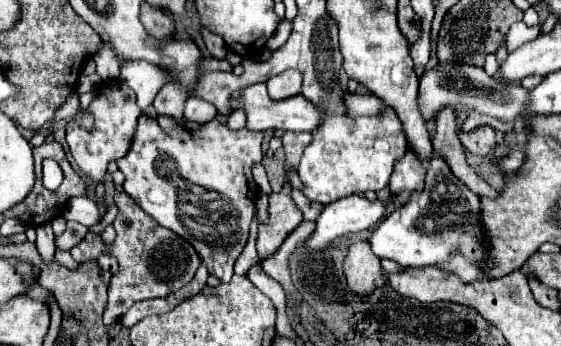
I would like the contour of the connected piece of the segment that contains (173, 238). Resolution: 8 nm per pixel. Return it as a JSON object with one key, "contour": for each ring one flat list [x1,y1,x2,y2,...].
{"contour":[[116,192,114,202,118,206,114,220,116,240,110,250,120,262,120,272,112,276,108,286,108,304,104,310,106,326,118,322,138,300,160,298,168,296,174,290,180,290,194,278,200,266,200,256,196,254,196,250,192,250,192,246,188,246,188,242,184,242,184,238,180,238,172,230,160,226,126,192]]}

